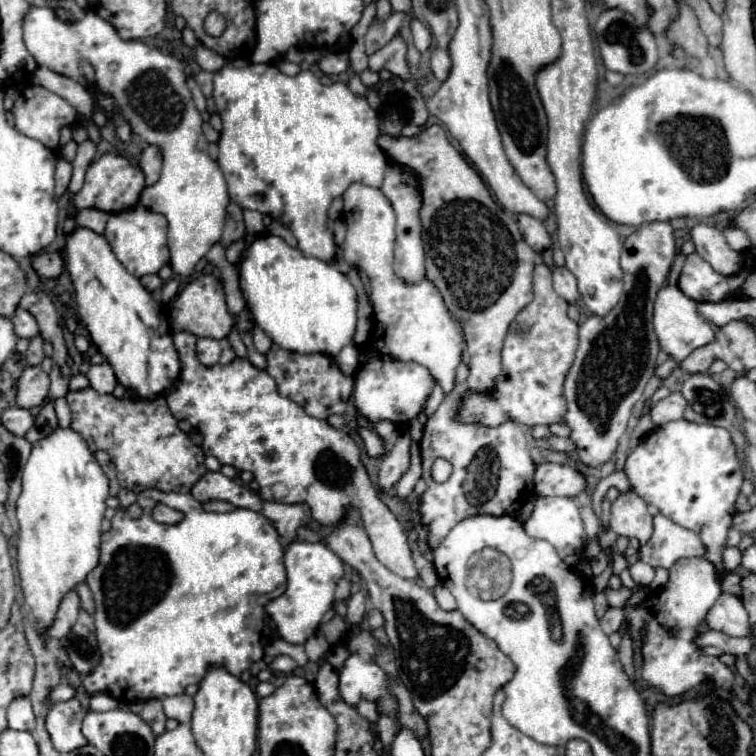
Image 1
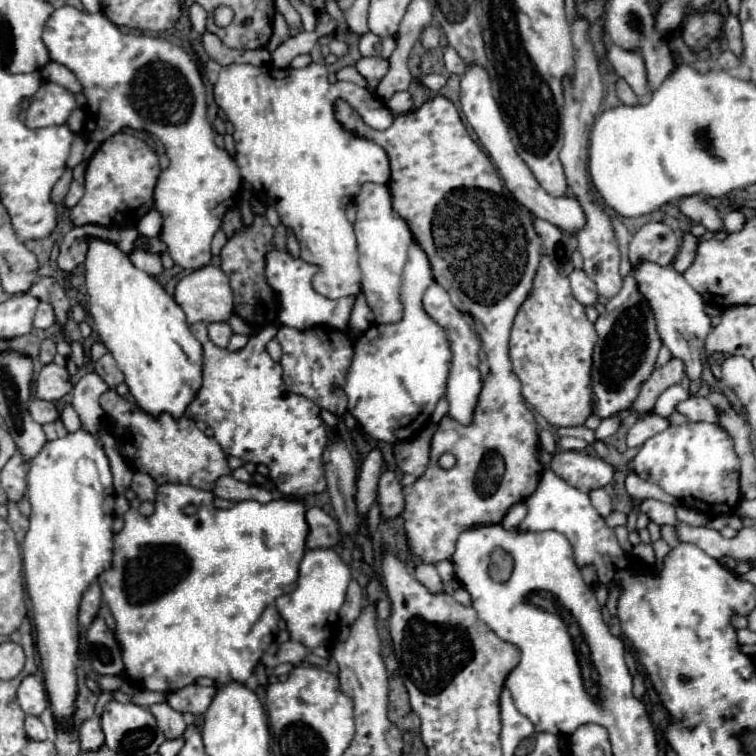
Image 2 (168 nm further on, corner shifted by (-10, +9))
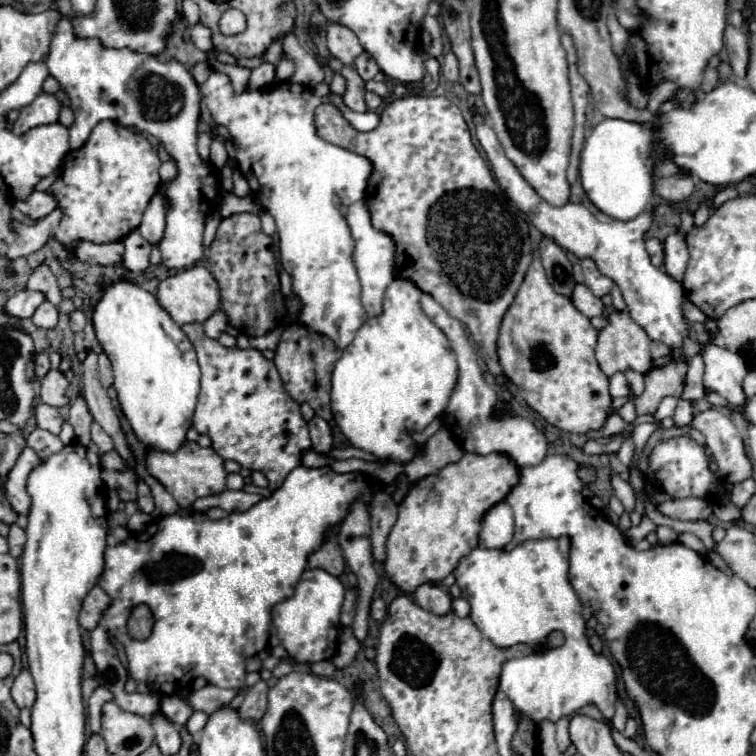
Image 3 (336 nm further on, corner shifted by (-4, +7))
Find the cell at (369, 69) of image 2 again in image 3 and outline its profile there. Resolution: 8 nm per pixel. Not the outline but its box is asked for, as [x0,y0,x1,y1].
[342,67,366,113]

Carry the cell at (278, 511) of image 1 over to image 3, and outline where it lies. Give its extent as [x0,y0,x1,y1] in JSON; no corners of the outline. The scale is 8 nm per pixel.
[310,541,344,577]

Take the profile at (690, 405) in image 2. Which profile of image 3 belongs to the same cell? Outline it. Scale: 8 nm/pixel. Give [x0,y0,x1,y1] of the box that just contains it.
[692,409,752,485]

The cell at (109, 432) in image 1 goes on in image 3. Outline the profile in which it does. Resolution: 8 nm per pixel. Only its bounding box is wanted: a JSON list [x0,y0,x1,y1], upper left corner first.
[146,443,226,507]

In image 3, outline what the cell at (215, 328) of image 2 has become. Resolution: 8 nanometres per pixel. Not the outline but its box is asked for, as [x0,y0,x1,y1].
[204,309,228,339]

